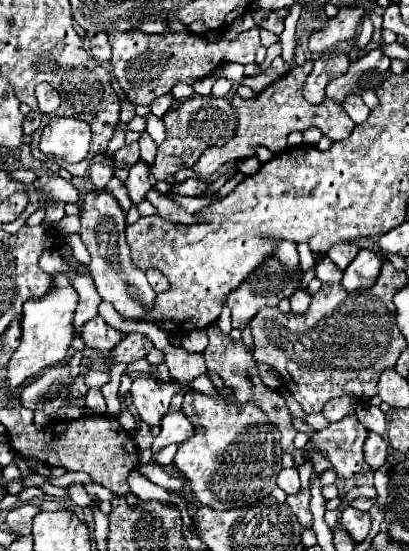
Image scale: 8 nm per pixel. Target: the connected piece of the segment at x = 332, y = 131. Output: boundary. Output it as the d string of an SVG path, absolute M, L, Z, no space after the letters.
M273 82L253 100L243 100L235 94L231 104L237 108L237 114L239 114L239 130L237 130L235 138L231 138L231 142L227 142L225 146L221 146L221 148L213 146L203 152L203 158L199 158L199 162L193 166L193 170L201 178L209 178L225 162L253 156L255 154L253 146L265 146L271 152L279 154L281 150L287 148L287 136L293 130L303 132L307 128L319 128L323 132L323 136L327 136L329 140L345 140L351 134L351 130L355 128L355 122L347 116L347 112L343 110L343 106L339 102L327 98L317 106L309 104L301 94L301 84L291 84L291 82L289 84Z

